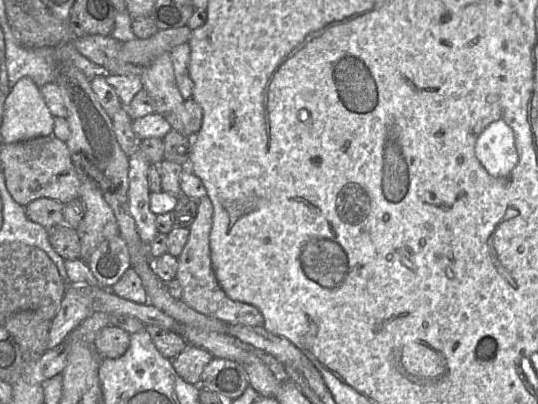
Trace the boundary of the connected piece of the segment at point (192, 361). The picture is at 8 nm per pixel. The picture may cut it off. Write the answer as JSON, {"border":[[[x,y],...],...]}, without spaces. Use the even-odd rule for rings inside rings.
{"border":[[[188,345],[184,351],[172,359],[172,366],[184,381],[200,385],[201,374],[213,358],[213,355],[207,350]]]}

